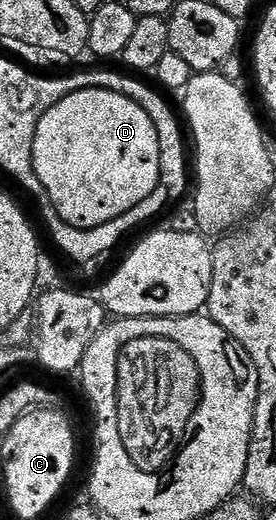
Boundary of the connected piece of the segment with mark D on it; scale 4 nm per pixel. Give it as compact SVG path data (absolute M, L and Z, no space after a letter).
M81 89L69 93L40 119L34 140L34 170L62 219L77 229L100 227L155 196L163 184L160 139L148 111L125 93Z

